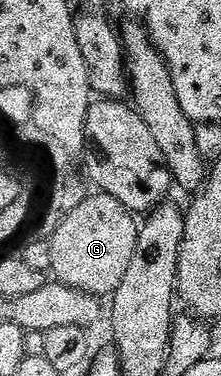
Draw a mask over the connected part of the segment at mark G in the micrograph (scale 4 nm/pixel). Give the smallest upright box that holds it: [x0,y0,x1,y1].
[51,192,139,299]

